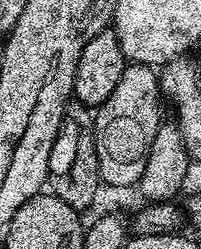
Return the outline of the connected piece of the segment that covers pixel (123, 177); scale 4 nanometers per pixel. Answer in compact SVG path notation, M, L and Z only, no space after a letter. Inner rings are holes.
M132 62L124 65L117 88L113 88L109 100L94 111L97 164L99 177L104 183L139 185L141 172L145 172L145 160L149 160L153 136L157 136L161 121L159 102L159 74L145 64Z

